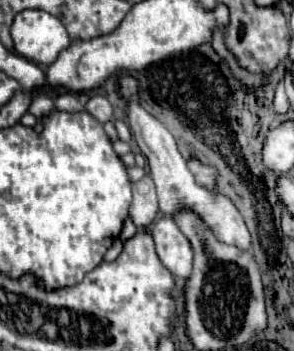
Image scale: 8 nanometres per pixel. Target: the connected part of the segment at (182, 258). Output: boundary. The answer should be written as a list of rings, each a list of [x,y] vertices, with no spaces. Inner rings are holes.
[[[160,216],[152,224],[152,236],[156,244],[156,252],[162,260],[162,264],[180,278],[188,278],[192,272],[192,258],[194,250],[190,248],[190,242],[186,236],[182,236],[178,224],[170,216]]]

